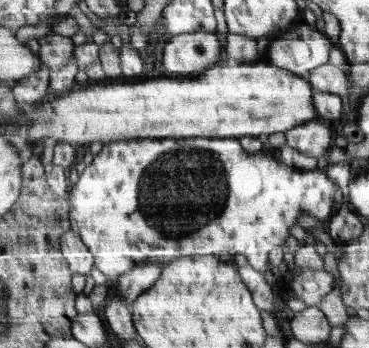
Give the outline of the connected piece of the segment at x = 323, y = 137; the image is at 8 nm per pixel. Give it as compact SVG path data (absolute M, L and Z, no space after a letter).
M320 121L302 124L285 133L288 146L317 159L329 152L334 144L334 131Z

